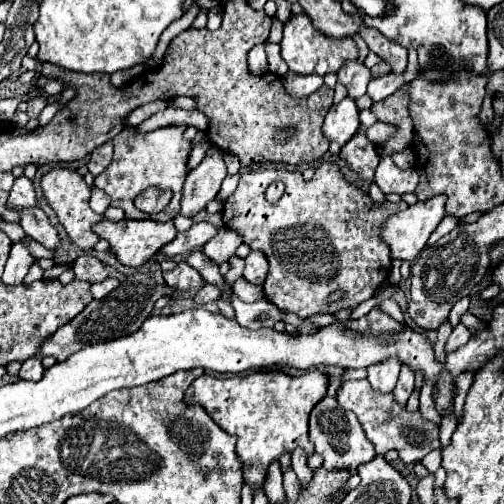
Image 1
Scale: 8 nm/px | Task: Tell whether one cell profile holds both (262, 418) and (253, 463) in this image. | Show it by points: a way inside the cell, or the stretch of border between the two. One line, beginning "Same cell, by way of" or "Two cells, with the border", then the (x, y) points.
Same cell, by way of (259, 441)

